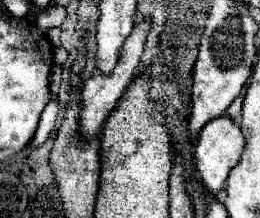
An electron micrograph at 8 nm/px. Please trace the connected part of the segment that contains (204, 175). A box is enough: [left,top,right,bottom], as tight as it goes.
[195,114,243,194]

